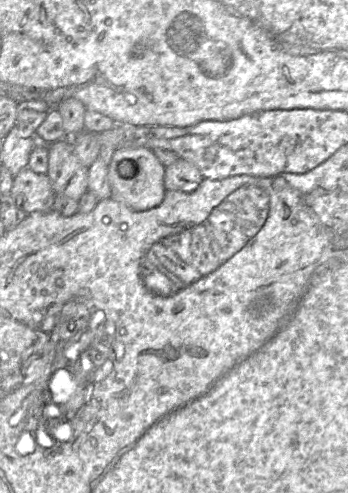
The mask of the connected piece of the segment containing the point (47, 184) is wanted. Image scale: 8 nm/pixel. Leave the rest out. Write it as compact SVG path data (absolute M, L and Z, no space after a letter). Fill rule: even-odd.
M28 167L13 178L11 195L26 214L52 210L55 192L47 174L38 174Z

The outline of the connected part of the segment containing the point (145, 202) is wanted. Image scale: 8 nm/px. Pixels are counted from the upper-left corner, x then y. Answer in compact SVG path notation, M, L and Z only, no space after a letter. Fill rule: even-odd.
M119 148L108 164L108 179L112 196L134 211L144 211L160 205L165 197L165 167L149 148Z

